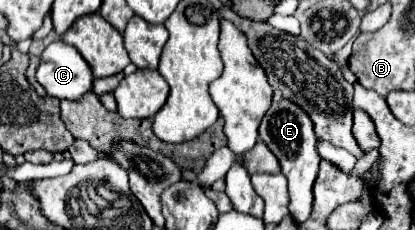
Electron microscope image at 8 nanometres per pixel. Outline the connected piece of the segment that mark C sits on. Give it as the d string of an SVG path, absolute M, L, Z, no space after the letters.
M58 40L46 46L46 50L42 52L42 62L36 70L36 80L44 86L46 94L58 100L80 100L86 92L92 90L92 70L88 66L88 62L80 56L80 52L74 46L68 46L66 42Z

